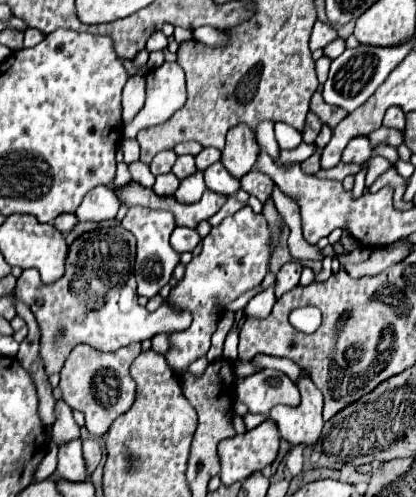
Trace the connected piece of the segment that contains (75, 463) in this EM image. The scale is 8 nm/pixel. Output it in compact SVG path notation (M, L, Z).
M71 439L59 445L57 473L67 481L85 481L85 463L81 455L81 439Z

